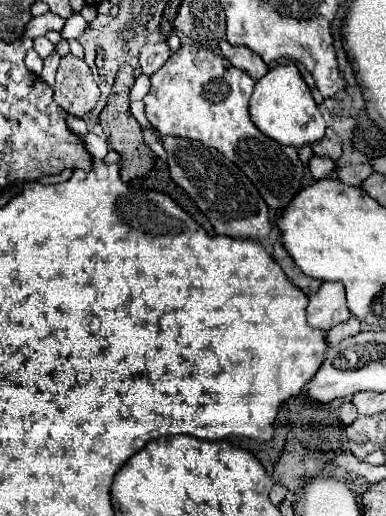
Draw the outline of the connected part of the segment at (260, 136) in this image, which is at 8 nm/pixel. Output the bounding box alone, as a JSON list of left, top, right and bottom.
[144,45,304,211]

